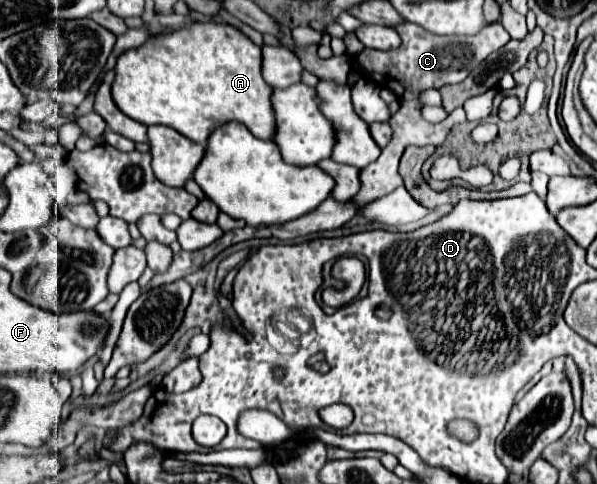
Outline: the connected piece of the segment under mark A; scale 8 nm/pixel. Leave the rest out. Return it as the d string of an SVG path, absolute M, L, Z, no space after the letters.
M192 23L188 29L154 37L138 49L124 51L116 61L112 97L128 117L144 125L174 127L184 137L202 145L208 143L214 129L230 121L246 125L262 141L272 141L276 135L272 87L262 77L262 49L228 23Z

